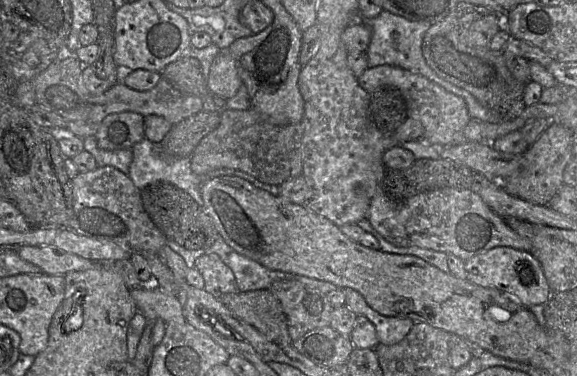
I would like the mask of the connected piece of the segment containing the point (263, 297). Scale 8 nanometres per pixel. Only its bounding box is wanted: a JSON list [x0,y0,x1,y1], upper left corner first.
[218,289,292,345]

